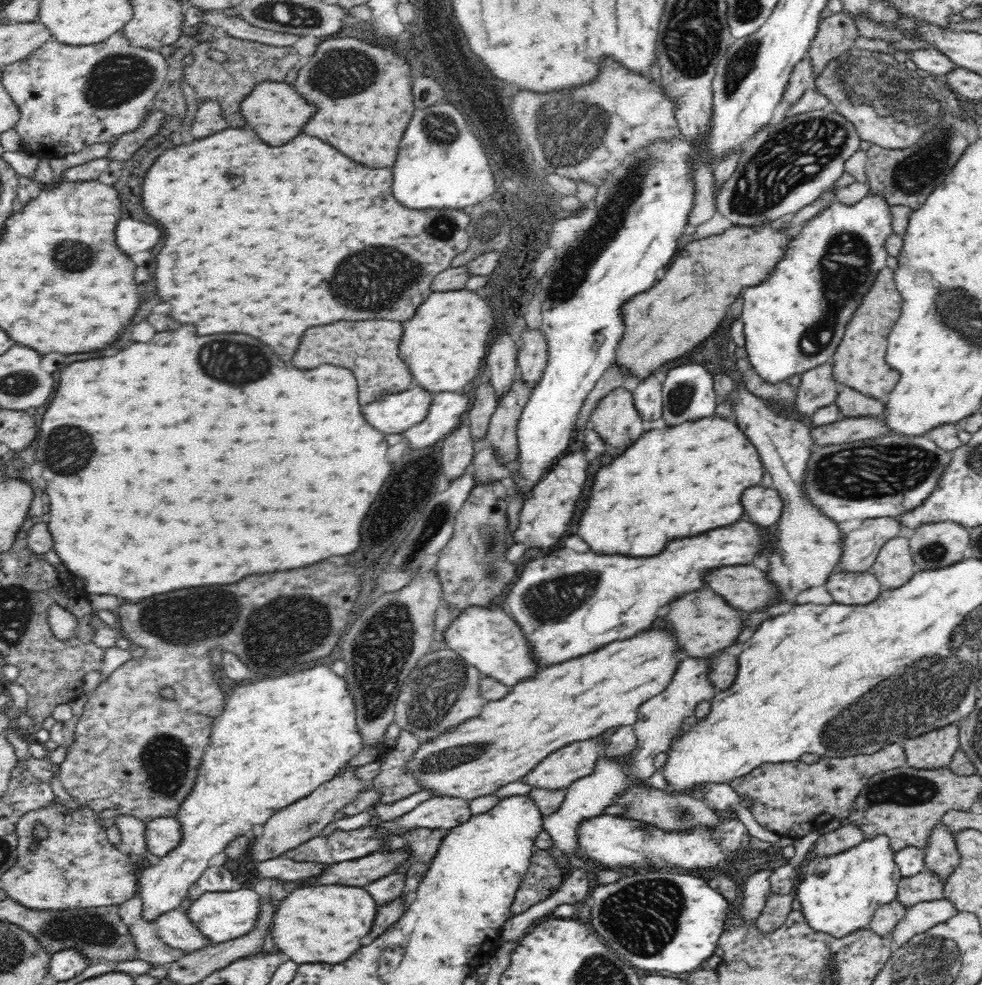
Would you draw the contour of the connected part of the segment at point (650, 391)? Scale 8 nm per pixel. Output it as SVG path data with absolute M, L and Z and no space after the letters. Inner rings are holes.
M654 375L646 376L642 382L635 382L631 391L642 420L658 420L662 417L662 383Z

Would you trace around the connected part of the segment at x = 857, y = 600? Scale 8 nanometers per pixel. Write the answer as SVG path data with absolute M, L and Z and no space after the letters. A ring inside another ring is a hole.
M836 570L826 587L836 603L847 605L873 603L883 592L882 585L870 572L844 573Z

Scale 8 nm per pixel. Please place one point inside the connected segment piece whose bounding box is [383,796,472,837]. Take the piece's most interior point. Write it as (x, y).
(446, 812)

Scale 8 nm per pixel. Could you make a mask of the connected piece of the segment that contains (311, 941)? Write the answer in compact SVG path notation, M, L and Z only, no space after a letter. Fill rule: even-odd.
M320 884L320 886L299 886L291 894L298 894L298 902L280 901L280 906L274 914L272 926L273 940L282 954L286 954L296 964L310 962L328 962L338 964L348 958L348 954L360 948L360 940L370 932L372 922L376 918L376 903L363 887L356 885Z

